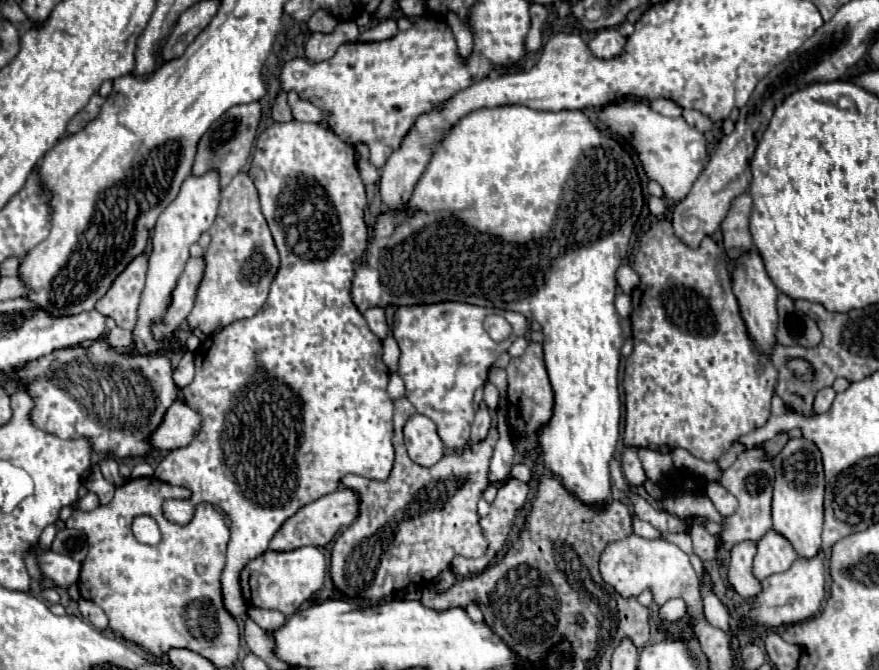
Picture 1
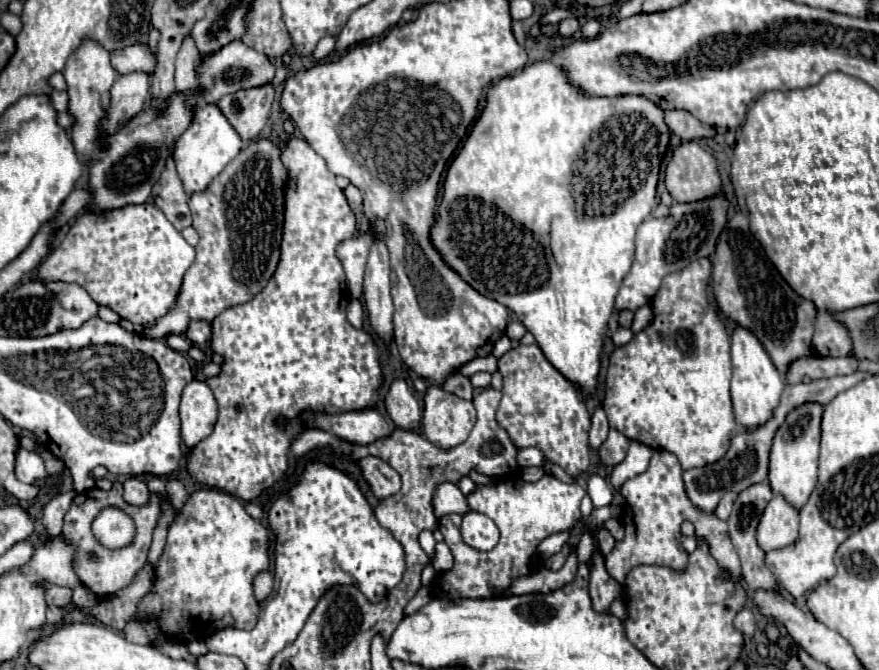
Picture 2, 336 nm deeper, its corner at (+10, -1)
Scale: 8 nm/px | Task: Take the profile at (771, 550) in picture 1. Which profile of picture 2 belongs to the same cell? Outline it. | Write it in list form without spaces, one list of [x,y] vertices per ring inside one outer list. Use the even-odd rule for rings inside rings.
[[[773,495],[757,527],[757,543],[767,553],[791,545],[799,535],[799,511],[781,495]]]

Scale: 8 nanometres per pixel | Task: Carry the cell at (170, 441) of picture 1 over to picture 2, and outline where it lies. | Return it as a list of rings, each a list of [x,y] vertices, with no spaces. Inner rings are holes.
[[[191,381],[181,395],[181,435],[187,447],[197,445],[209,433],[217,421],[217,401],[205,381]]]

